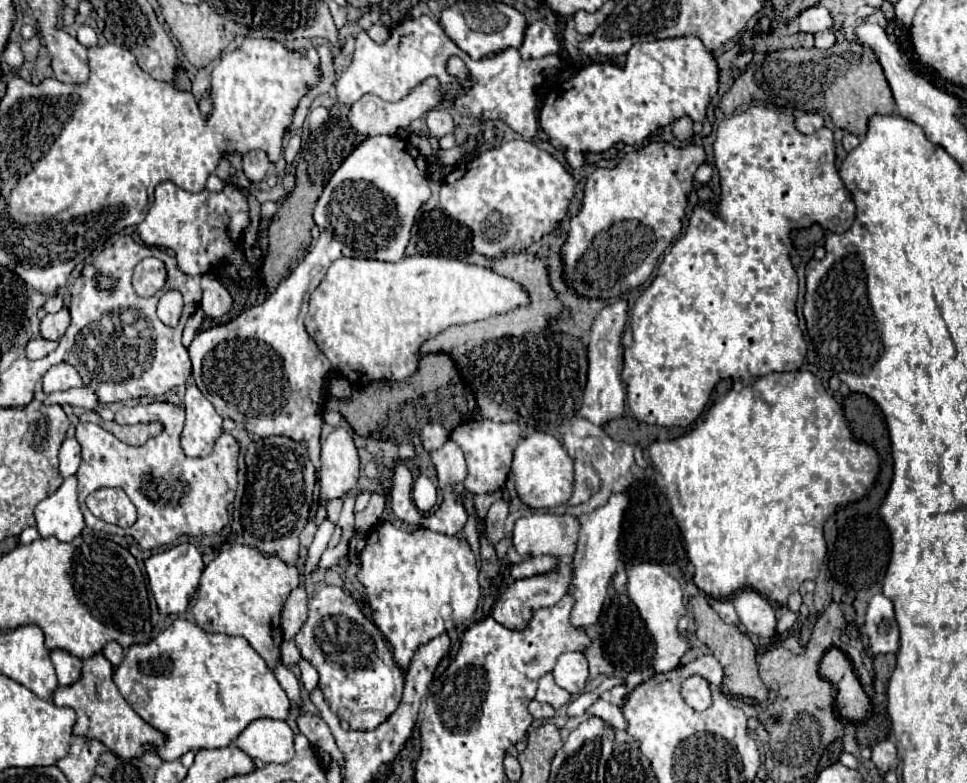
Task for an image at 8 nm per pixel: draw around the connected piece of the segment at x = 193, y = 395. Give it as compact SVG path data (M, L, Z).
M195 384L187 386L185 410L187 410L187 420L181 436L183 450L189 456L205 456L209 454L213 442L223 432L219 424L219 414Z

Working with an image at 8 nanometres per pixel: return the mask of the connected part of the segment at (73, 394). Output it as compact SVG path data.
M73 388L67 392L57 392L57 394L45 394L45 392L35 392L35 398L45 402L45 404L71 404L71 406L83 406L89 410L97 410L103 420L109 420L109 408L99 408L97 396L93 390L83 388Z

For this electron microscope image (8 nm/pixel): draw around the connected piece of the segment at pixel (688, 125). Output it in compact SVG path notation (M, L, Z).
M679 118L675 124L673 124L673 134L675 138L679 138L681 142L689 140L693 136L693 120L691 118Z

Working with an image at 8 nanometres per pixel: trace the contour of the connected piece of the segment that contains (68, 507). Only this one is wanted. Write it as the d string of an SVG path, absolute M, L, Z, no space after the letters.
M69 476L57 488L55 494L45 498L35 508L35 520L39 538L55 536L63 542L71 542L85 528L83 514L77 502L77 478Z

